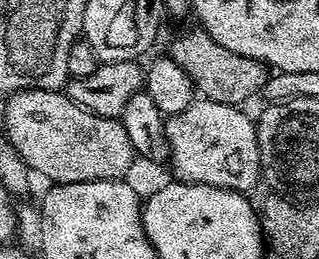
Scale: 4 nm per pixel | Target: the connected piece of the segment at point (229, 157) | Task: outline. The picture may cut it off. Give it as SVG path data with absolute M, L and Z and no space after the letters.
M195 99L185 110L176 116L166 117L163 133L167 135L169 146L169 165L176 181L180 184L204 184L228 188L234 192L251 194L258 184L261 184L261 169L259 167L259 147L255 133L255 120L243 113L242 107L233 104L218 104L212 100Z

